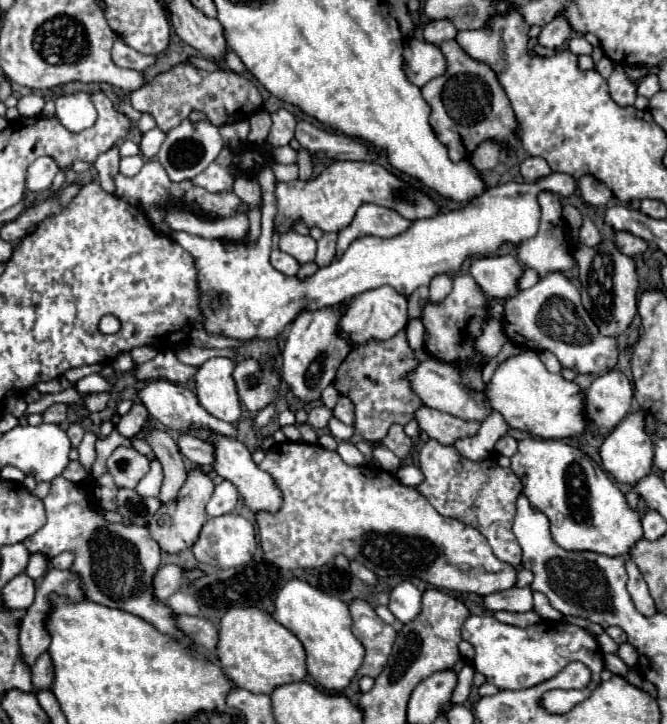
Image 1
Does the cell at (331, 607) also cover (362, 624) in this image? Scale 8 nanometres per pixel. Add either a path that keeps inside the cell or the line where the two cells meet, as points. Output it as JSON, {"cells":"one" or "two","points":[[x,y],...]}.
{"cells":"two","points":[[348,604],[352,617],[353,635],[359,639],[365,648],[365,656],[356,677]]}

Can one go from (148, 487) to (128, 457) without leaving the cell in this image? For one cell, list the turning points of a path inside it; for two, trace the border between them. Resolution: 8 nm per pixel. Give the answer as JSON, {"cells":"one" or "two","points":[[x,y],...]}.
{"cells":"two","points":[[136,490],[139,481],[141,481],[141,479],[143,479],[143,477],[149,472],[150,460]]}

